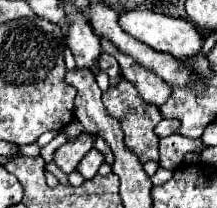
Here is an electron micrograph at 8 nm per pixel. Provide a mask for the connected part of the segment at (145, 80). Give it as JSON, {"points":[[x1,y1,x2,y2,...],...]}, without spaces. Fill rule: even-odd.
{"points":[[122,54,122,74,136,84,142,100,162,106,164,102,168,102,170,94,172,94,172,86,166,84,162,78,158,78,154,72,142,68,134,58]]}

